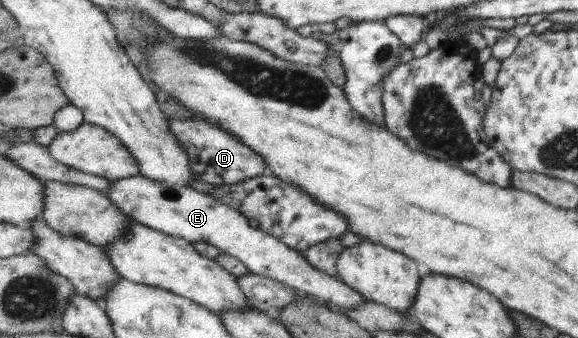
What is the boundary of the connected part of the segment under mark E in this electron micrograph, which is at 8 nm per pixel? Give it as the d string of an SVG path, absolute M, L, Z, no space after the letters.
M143 175L113 181L107 195L123 212L139 223L192 243L208 242L220 248L223 253L242 260L250 272L274 278L283 285L320 298L340 312L357 308L367 301L360 292L344 284L340 278L315 268L303 252L291 248L279 237L265 232L259 226L251 226L248 217L239 209L223 204L214 195L191 187L151 180Z

